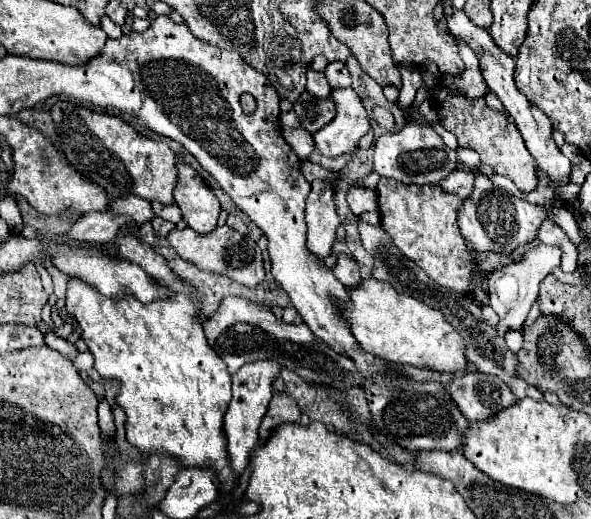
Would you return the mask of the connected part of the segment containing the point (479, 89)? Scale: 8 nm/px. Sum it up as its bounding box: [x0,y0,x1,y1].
[442,45,488,99]

